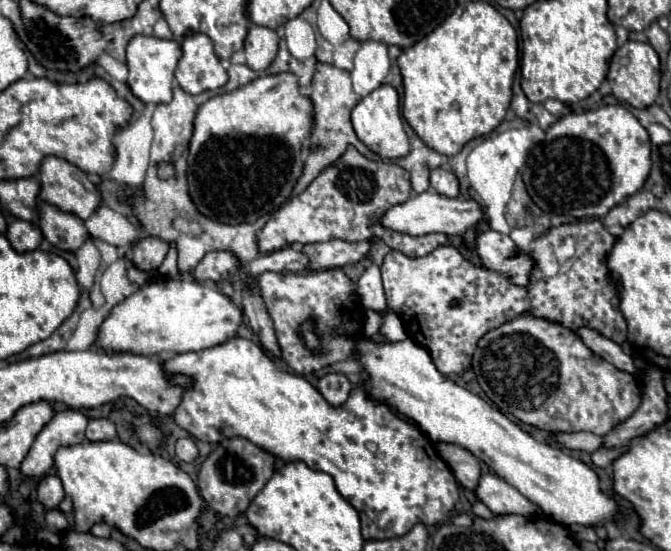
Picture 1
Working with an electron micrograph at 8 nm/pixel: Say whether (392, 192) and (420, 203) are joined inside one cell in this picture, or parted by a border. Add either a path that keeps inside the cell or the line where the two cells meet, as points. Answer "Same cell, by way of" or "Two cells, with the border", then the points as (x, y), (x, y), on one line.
Two cells, with the border (414, 193), (406, 202), (393, 204), (393, 206), (387, 208), (378, 219), (378, 223), (387, 230), (414, 237), (432, 233), (443, 233), (449, 236)

